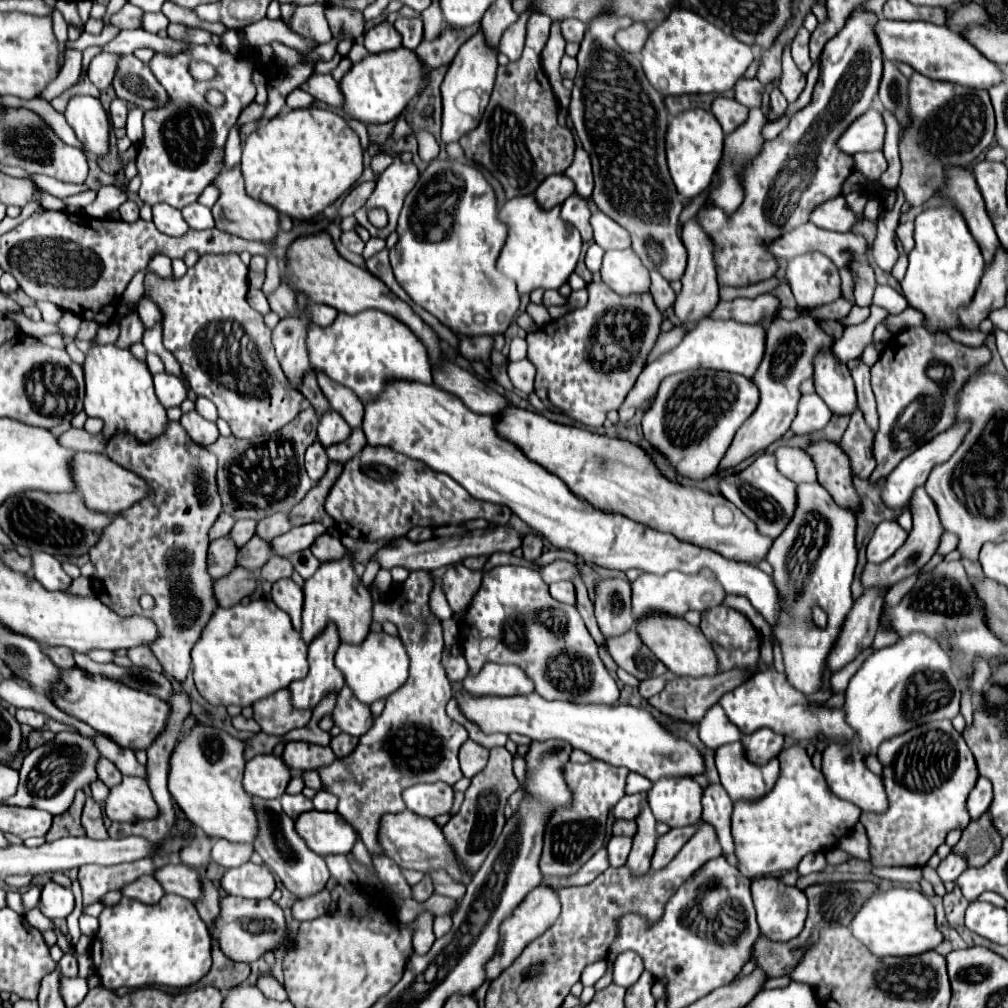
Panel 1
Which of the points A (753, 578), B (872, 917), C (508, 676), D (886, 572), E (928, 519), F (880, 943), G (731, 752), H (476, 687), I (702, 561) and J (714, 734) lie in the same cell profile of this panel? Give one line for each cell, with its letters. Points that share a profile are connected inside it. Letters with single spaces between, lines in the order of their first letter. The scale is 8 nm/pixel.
A I
B F
C H
D E
G
J

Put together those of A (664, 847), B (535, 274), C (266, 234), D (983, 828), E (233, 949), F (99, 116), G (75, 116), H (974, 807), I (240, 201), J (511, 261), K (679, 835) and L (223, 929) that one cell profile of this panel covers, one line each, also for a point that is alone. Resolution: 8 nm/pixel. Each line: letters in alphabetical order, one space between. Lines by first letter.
A K
B J
C I
D
E L
F G
H

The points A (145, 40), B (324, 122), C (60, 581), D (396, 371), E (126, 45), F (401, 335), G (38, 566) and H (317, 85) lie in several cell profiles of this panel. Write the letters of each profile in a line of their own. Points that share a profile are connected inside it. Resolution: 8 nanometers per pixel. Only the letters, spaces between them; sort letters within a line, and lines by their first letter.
A E
B
C G
D F
H

